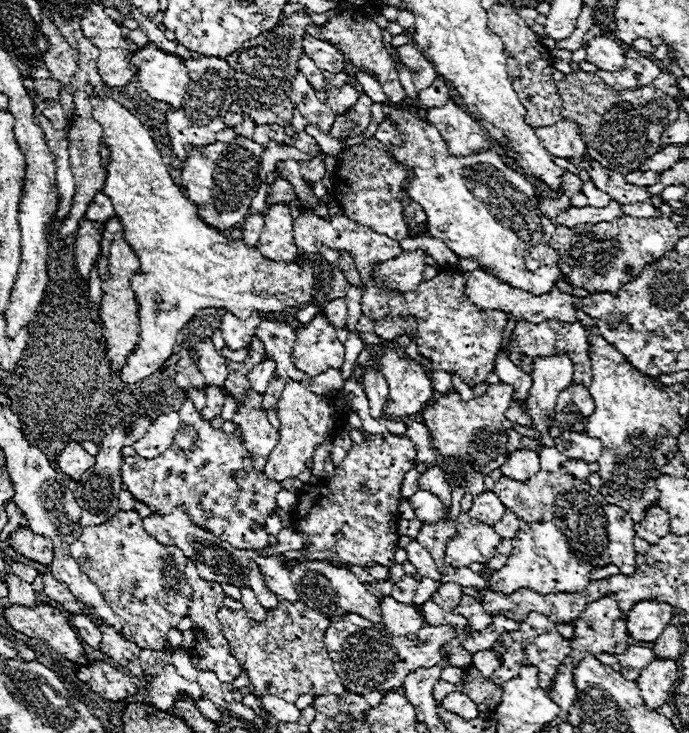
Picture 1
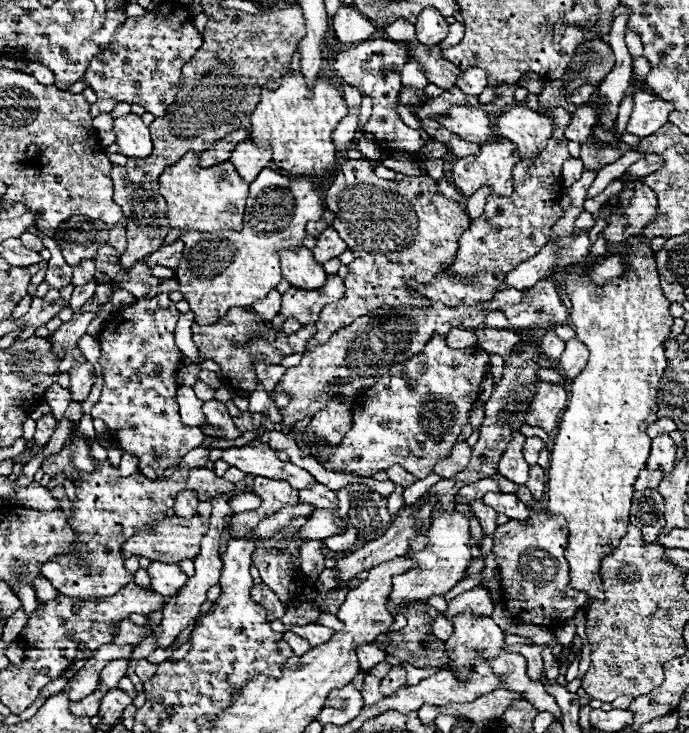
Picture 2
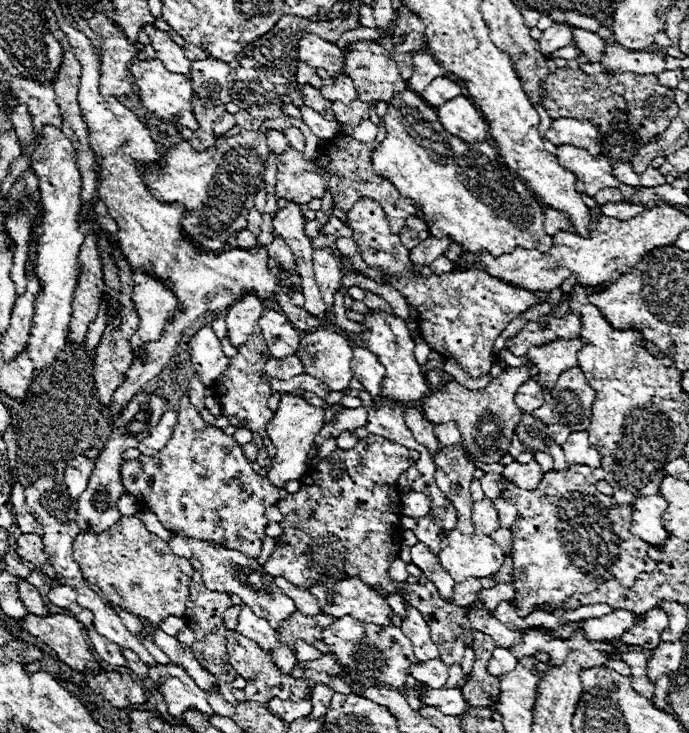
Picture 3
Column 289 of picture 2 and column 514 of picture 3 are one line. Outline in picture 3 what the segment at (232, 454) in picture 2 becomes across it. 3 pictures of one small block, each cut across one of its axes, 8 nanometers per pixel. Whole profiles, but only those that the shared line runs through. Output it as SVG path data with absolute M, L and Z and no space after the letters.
M534 460L520 464L520 462L512 462L508 466L504 466L502 476L506 476L510 482L514 482L518 488L524 490L534 490L540 484L542 478L542 468L540 464L536 464Z

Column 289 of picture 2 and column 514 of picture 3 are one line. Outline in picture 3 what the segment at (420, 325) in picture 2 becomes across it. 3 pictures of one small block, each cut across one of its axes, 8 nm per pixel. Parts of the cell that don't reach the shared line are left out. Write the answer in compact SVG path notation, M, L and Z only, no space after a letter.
M508 368L508 372L502 372L498 378L494 378L484 390L468 390L460 386L458 382L448 382L434 390L428 398L424 398L422 412L424 418L430 420L434 426L456 422L464 444L474 454L476 460L484 464L500 462L502 454L508 452L510 438L516 432L516 424L520 422L522 410L514 404L514 396L520 384L524 384L530 378L528 368Z

